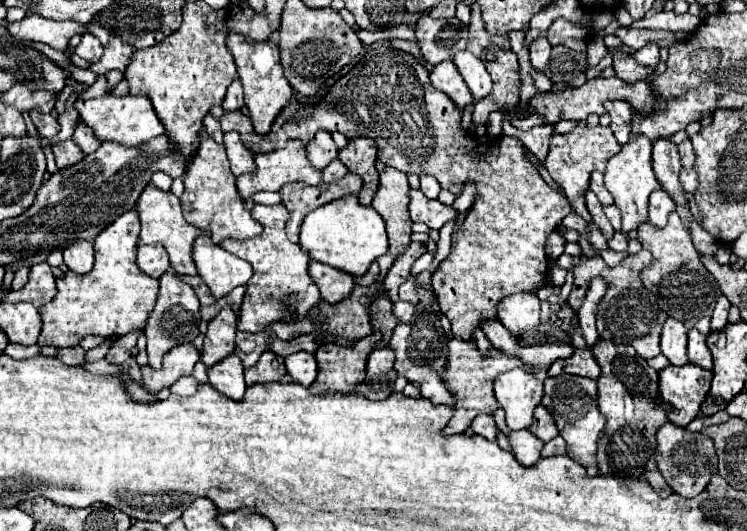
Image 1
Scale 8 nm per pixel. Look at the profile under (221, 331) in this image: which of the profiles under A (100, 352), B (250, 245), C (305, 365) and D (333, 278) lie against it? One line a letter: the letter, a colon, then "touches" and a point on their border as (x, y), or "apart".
A: apart
B: touches (237, 321)
C: apart
D: apart

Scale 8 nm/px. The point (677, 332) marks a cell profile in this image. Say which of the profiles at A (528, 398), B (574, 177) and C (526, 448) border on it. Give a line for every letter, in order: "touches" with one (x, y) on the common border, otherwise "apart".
A: apart
B: apart
C: apart

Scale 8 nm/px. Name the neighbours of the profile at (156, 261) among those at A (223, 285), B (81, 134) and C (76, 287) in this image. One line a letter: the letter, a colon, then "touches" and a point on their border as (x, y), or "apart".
A: apart
B: apart
C: touches (140, 268)

